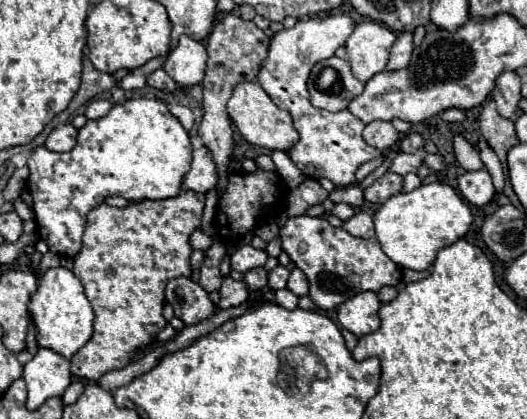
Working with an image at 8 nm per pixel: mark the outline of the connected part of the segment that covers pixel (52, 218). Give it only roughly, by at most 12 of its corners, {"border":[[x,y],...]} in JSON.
{"border":[[163,102],[89,120],[69,152],[39,146],[27,188],[39,238],[83,248],[109,196],[181,190],[191,142]]}

